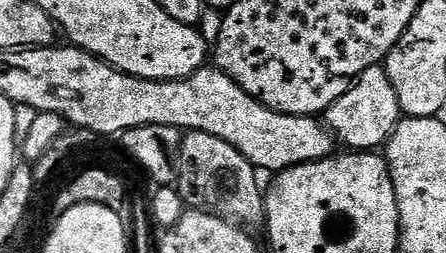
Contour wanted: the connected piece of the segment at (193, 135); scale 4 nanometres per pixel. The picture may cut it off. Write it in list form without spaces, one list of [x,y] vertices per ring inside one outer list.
[[[186,132],[182,138],[181,159],[190,163],[190,168],[194,171],[194,188],[198,191],[198,196],[203,200],[205,207],[216,216],[221,216],[224,220],[237,222],[242,226],[250,224],[261,225],[264,220],[264,188],[258,185],[259,173],[250,161],[236,151],[228,142],[216,138],[207,132]]]

